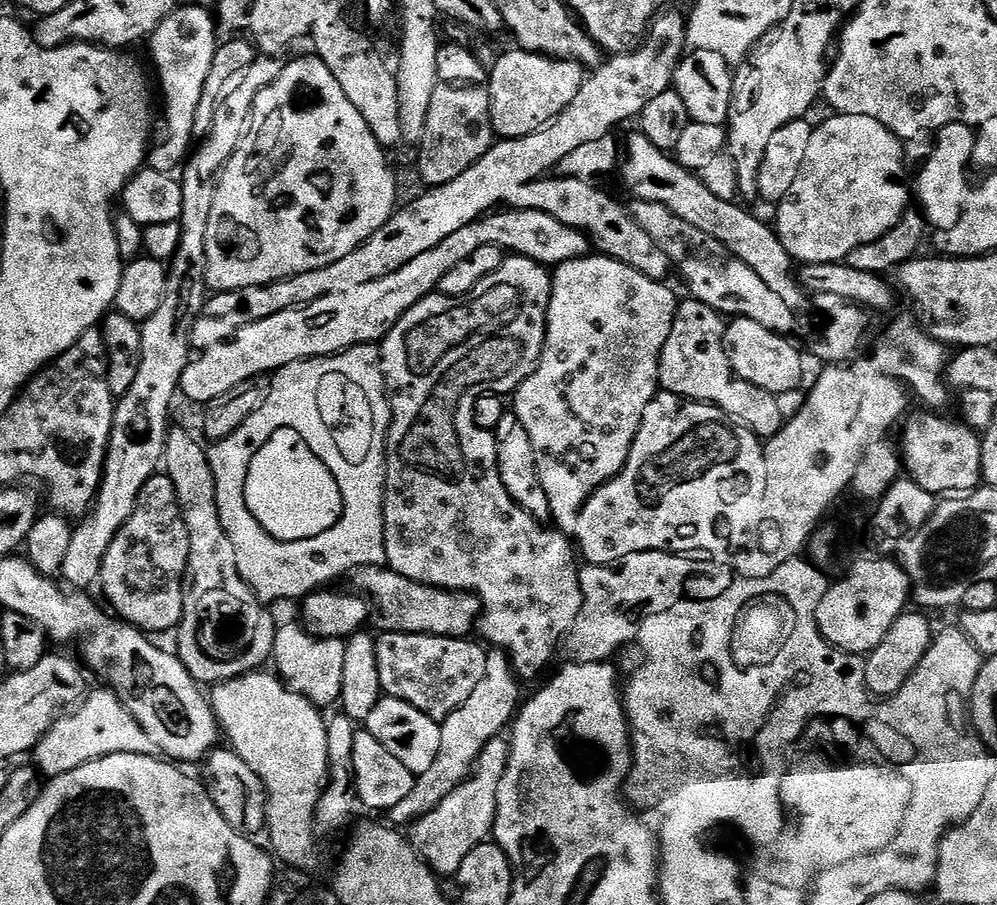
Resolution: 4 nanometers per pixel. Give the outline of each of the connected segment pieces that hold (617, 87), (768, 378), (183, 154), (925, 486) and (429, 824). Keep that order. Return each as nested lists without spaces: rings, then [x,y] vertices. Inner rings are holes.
[[[661,10],[653,16],[646,35],[639,41],[641,44],[637,52],[629,50],[609,55],[603,63],[593,67],[585,75],[584,85],[571,100],[570,106],[566,106],[566,110],[562,110],[562,114],[555,116],[544,128],[522,138],[497,139],[492,149],[482,154],[482,158],[478,158],[478,162],[474,162],[474,166],[470,166],[466,174],[458,174],[454,182],[424,190],[421,196],[414,197],[405,208],[404,205],[397,207],[382,230],[362,242],[360,248],[346,254],[346,258],[338,258],[338,262],[330,262],[321,268],[285,280],[276,280],[272,284],[246,286],[236,292],[215,293],[205,303],[203,312],[192,327],[193,349],[203,350],[230,340],[242,326],[270,318],[270,314],[300,308],[318,298],[326,298],[328,294],[342,294],[342,290],[362,286],[362,282],[378,282],[378,278],[386,278],[386,274],[402,270],[402,266],[406,266],[406,262],[414,262],[418,254],[434,250],[438,242],[450,238],[450,234],[462,230],[462,226],[470,226],[470,222],[503,205],[510,190],[518,190],[518,186],[526,186],[526,182],[534,182],[559,169],[562,158],[566,158],[566,154],[571,154],[573,150],[578,150],[578,146],[585,142],[598,142],[598,138],[609,135],[616,130],[612,128],[619,124],[624,124],[627,120],[635,121],[653,98],[658,98],[658,94],[672,88],[674,70],[680,65],[680,58],[686,52],[685,13],[668,11]]]
[[[739,318],[729,319],[724,329],[724,350],[733,373],[741,380],[754,382],[754,386],[777,394],[794,391],[804,376],[804,360],[792,342],[777,332],[758,326],[758,322]]]
[[[177,7],[146,41],[148,56],[156,67],[154,80],[160,83],[164,95],[164,129],[159,129],[146,157],[147,167],[154,170],[175,173],[189,155],[188,143],[194,140],[194,114],[198,114],[202,86],[206,86],[206,74],[210,74],[210,62],[214,62],[218,47],[218,24],[213,13],[209,9],[208,12],[204,8]]]
[[[920,410],[917,416],[911,416],[903,421],[904,437],[900,444],[898,440],[903,471],[922,490],[933,494],[967,494],[981,487],[981,437],[959,419],[947,420],[944,414],[932,410]]]
[[[504,738],[491,740],[477,760],[472,775],[453,792],[446,794],[446,798],[442,798],[442,802],[438,802],[430,814],[419,816],[411,825],[411,842],[437,877],[455,877],[466,854],[493,835],[496,827],[496,796],[502,790],[503,784],[500,783],[504,780],[504,771],[509,771],[509,768],[509,741]]]

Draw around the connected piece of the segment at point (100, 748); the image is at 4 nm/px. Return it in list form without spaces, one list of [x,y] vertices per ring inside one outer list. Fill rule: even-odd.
[[[110,688],[91,692],[72,710],[58,716],[51,730],[33,748],[35,767],[45,777],[60,776],[86,762],[116,753],[156,756],[159,748]]]

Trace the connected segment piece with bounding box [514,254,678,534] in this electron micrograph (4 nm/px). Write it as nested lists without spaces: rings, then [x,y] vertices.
[[[589,254],[583,256],[581,260],[557,264],[551,277],[552,293],[550,294],[542,354],[534,374],[523,377],[515,389],[517,392],[514,411],[522,430],[526,430],[527,436],[530,437],[530,446],[534,446],[534,462],[538,466],[538,482],[542,482],[542,490],[546,490],[546,502],[550,502],[551,523],[559,531],[572,534],[575,533],[578,526],[578,514],[584,503],[608,480],[613,480],[626,466],[628,455],[634,446],[634,438],[638,434],[638,426],[642,422],[642,414],[646,414],[646,406],[650,406],[650,402],[658,391],[660,355],[662,346],[666,346],[666,338],[670,338],[670,326],[674,326],[678,296],[675,296],[667,288],[667,283],[652,280],[646,274],[603,254]]]

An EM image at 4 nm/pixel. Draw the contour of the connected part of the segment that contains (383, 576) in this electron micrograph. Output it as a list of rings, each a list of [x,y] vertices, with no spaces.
[[[387,566],[361,568],[355,573],[355,576],[357,584],[355,587],[361,593],[367,594],[369,597],[376,596],[376,604],[374,600],[374,624],[376,620],[381,633],[426,632],[430,636],[458,636],[464,638],[471,633],[468,632],[471,628],[473,631],[477,627],[482,609],[480,601],[470,592],[449,592],[446,588],[435,588],[429,584],[419,584],[402,574],[393,572]]]

